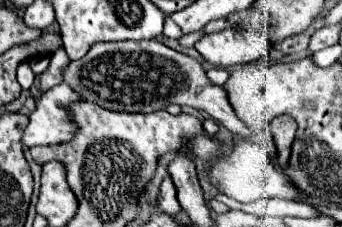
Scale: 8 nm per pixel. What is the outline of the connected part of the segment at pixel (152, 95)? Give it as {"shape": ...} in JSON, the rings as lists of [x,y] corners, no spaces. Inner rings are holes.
{"shape":[[[158,39],[150,41],[110,41],[92,45],[92,49],[80,59],[70,61],[62,71],[62,79],[88,103],[100,105],[112,111],[128,113],[152,113],[166,109],[170,103],[188,105],[200,111],[206,111],[212,119],[222,123],[226,129],[238,135],[252,133],[232,111],[226,91],[218,85],[212,85],[202,69],[202,65],[178,53]]]}

